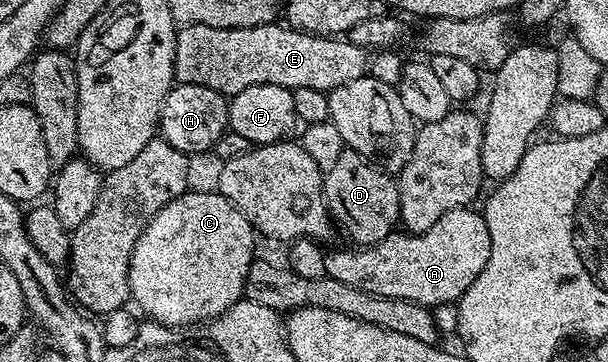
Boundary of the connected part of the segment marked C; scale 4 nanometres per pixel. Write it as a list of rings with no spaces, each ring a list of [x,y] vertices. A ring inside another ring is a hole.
[[[181,194],[156,212],[140,240],[136,240],[136,248],[132,248],[128,280],[133,305],[143,315],[146,313],[147,319],[164,326],[183,327],[209,322],[243,297],[248,268],[256,257],[254,238],[254,227],[222,194]]]

